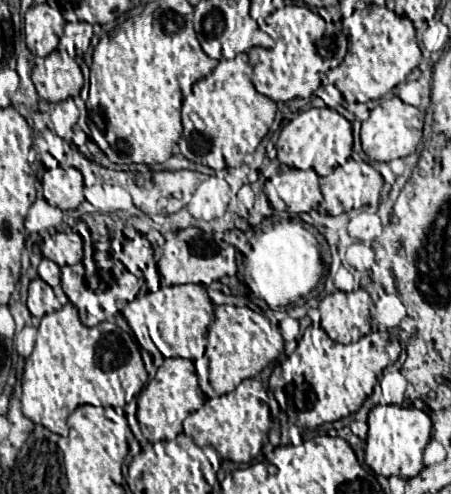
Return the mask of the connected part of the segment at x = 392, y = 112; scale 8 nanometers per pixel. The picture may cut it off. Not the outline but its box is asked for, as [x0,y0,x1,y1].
[360,97,424,161]

